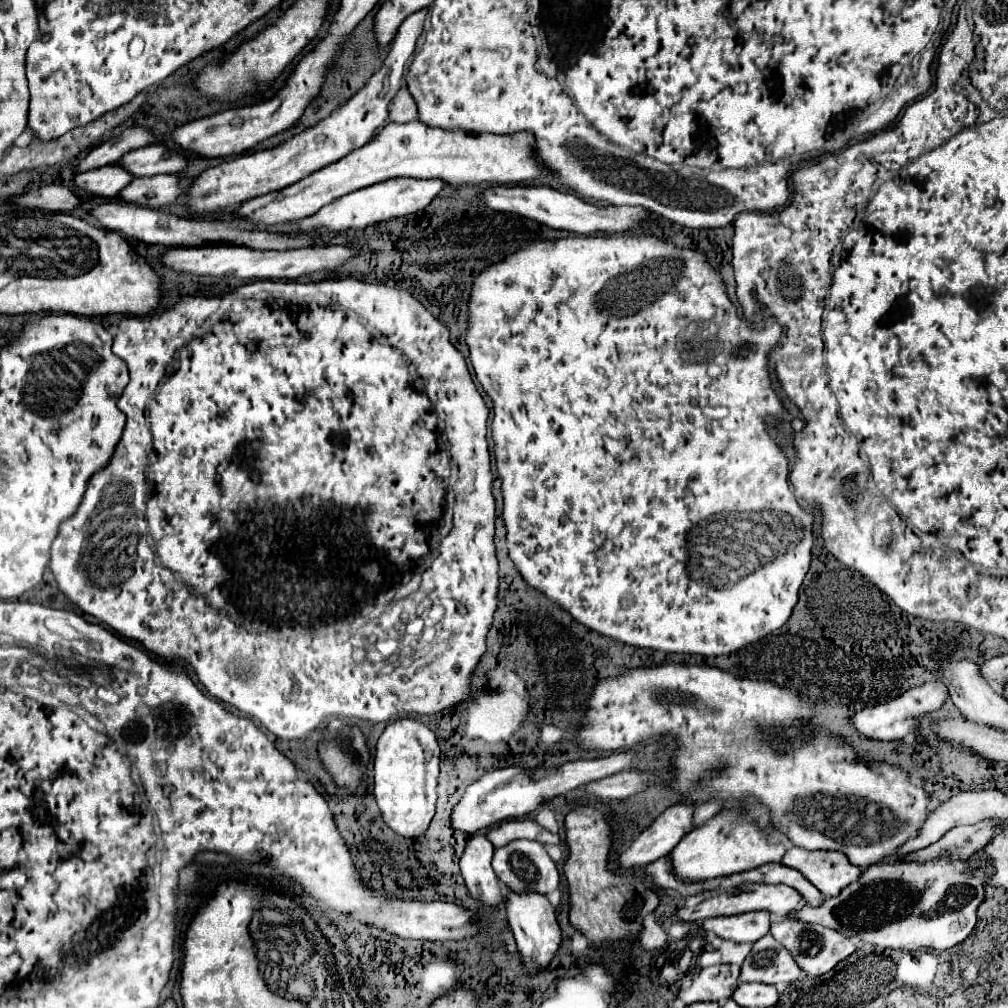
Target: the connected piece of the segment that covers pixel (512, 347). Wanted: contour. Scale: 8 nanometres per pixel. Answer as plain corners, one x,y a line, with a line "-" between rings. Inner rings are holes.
651,235
567,237
557,241
535,239
505,261
483,269
481,277
473,283
469,301
467,345
475,375
483,391
493,399
495,417
491,431
497,447
497,471
503,479
507,547
509,557
525,581
569,611
573,619
585,627
635,647
659,649
665,653
701,653
705,657
727,655
783,627
797,603
803,577
809,571
813,517
799,507
789,491
787,457
769,437
765,425
765,419
793,419
783,411
777,393
771,389
767,371
767,353
779,341
781,333
782,328
777,322
767,322
762,329
751,331
747,323
737,317
721,277
707,265
701,251
677,249
-
603,435
619,441
625,439
633,451
633,459
621,463
611,455
605,455

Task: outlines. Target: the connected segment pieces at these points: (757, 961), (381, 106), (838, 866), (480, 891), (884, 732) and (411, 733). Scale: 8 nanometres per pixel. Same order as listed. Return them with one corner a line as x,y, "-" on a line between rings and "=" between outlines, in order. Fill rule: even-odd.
769,933
763,935
747,955
741,967
739,981
759,981
759,983
793,983
801,975
801,967
791,957
777,939
=
429,9
415,11
401,23
401,27
393,39
391,51
385,57
381,69
377,73
373,73
371,79
355,95
351,95
343,105
339,105
327,119
319,121
313,127
307,127
305,131
279,143
273,149
255,151
251,155
243,155
233,161
223,161
207,171
203,171
189,185
189,189
187,189
185,197
181,197
181,201
189,205
191,213
209,213
209,211
227,209
227,207
235,209
253,197
279,191
307,175
311,175
313,171
339,161
341,157
363,147
365,143
369,143
375,129
385,125
387,105
397,95
397,91
401,87
405,63
411,59
411,55
415,51
415,43
417,43
419,35
423,33
423,23
425,23
427,13
429,13
=
789,847
781,863
801,871
823,895
833,897
845,885
861,877
861,869
849,863
845,853
839,851
807,851
801,847
=
473,835
465,845
459,865
465,885
473,897
481,899
487,905
501,907
501,897
505,895
499,887
497,875
491,869
491,857
493,845
489,839
485,835
=
931,681
931,683
923,683
919,687
913,687
909,689
909,693
889,701
889,703
883,703
883,705
877,705
877,707
867,707
863,711
857,711
853,717
851,717
851,725
861,733
865,735
867,739
877,739
877,741
893,741
893,739
903,739
909,731
913,731
915,723
917,723
917,717
923,715
923,713
931,713
931,711
937,711
947,699
947,689
943,683
939,681
=
401,717
389,723
377,741
373,795
385,823
403,837
419,837
427,831
437,801
439,743
435,733
415,717

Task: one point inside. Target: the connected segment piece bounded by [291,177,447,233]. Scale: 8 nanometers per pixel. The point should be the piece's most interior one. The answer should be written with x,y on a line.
398,196

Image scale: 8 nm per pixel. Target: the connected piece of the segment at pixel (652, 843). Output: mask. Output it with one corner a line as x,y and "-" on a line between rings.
677,803
665,809
649,829
645,829
629,849
619,857
619,865
625,869
635,869
657,861
659,857
673,851
673,847
693,829
695,805

